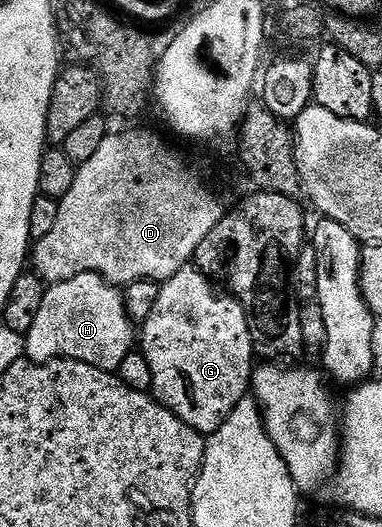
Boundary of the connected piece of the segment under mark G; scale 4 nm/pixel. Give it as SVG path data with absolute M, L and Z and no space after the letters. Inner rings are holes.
M197 265L180 268L176 276L161 283L152 316L140 326L140 352L152 368L153 397L203 436L214 434L232 416L232 408L247 397L256 369L256 351L244 308L233 296L221 298L209 281L213 282Z

